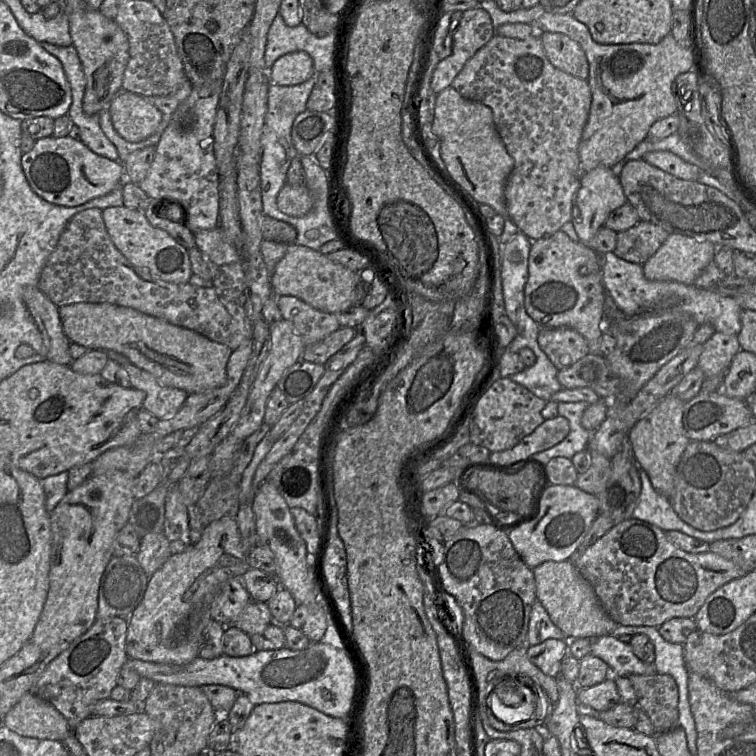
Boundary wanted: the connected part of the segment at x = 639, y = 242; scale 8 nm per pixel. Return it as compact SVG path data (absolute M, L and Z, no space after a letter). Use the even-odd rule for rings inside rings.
M641 220L635 226L617 233L613 252L625 261L642 265L656 253L669 235L660 226Z

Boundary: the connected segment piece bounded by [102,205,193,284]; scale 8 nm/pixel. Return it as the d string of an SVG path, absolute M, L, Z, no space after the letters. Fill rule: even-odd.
M123 205L102 210L102 216L112 242L131 264L148 269L154 277L166 282L189 282L193 272L188 251L169 233L154 227L144 212Z

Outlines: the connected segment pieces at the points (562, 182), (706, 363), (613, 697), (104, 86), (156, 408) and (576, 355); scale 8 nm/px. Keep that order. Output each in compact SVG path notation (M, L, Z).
M495 34L465 63L451 87L463 97L488 106L493 112L496 129L514 159L514 168L504 190L510 219L530 240L559 231L572 218L574 197L584 173L578 148L592 101L588 81L554 67L545 54L540 34L524 40Z
M715 332L703 344L697 367L703 371L705 378L724 374L740 349L737 335Z
M610 676L592 687L578 689L578 702L598 712L609 710L619 704L621 697L615 677L617 676Z
M75 9L69 16L72 45L81 59L87 84L83 110L93 115L107 109L113 97L122 89L124 71L129 61L129 41L126 33L99 10Z
M132 363L121 366L128 375L131 388L145 393L142 407L159 420L175 415L190 395L181 389L162 384L152 374Z
M542 328L537 339L539 347L558 370L570 367L590 353L586 339L571 328Z

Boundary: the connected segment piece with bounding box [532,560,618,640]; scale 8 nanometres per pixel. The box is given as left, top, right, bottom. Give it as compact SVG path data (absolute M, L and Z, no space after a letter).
M572 560L546 561L532 571L537 600L546 609L551 621L569 640L595 639L613 633L618 624L606 613L591 585L581 576Z

